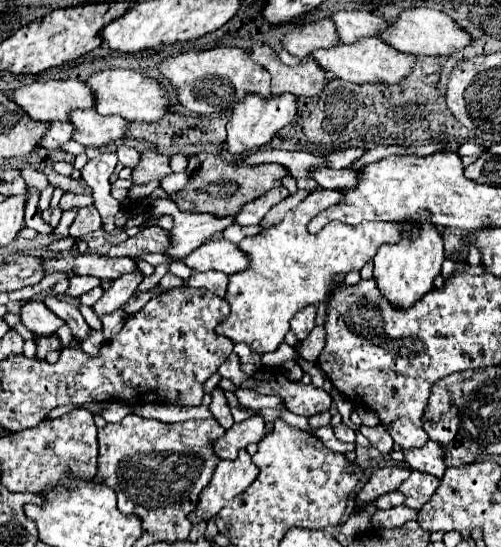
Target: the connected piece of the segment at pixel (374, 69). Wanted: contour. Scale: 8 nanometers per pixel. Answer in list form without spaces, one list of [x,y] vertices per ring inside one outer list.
[[[369,36],[369,38],[359,38],[353,44],[337,44],[333,48],[319,48],[311,52],[311,58],[325,70],[335,74],[341,80],[353,82],[353,84],[365,84],[365,82],[399,82],[401,78],[405,78],[415,62],[415,56],[403,54],[395,48],[391,48],[389,44],[381,42],[381,38],[377,36]]]

